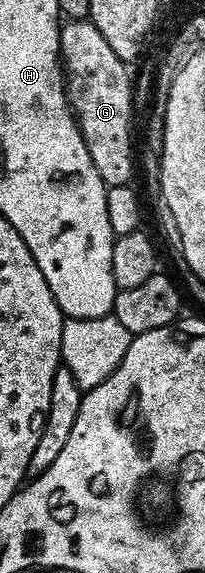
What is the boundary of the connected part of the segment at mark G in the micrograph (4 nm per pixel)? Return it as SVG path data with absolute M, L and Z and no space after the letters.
M67 20L59 28L59 52L67 103L75 112L79 121L79 131L85 140L85 148L89 148L89 156L93 160L93 168L97 168L97 176L108 187L125 186L132 181L135 174L135 158L131 155L131 74L128 63L121 61L117 52L109 48L109 43L101 32L89 20Z

